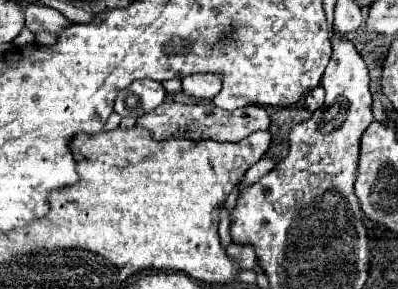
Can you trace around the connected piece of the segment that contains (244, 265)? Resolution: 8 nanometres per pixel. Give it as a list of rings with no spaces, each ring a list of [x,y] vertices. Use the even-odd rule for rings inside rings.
[[[233,241],[226,248],[229,257],[236,260],[243,270],[254,270],[255,268],[255,251],[251,245],[238,245]]]

